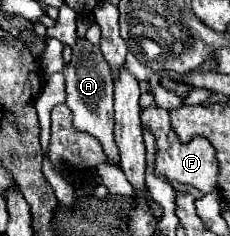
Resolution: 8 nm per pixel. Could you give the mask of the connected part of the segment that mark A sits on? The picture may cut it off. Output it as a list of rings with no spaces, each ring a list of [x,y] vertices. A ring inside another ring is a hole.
[[[77,38],[73,46],[73,58],[67,66],[63,66],[61,72],[67,82],[65,104],[73,112],[73,126],[95,136],[101,142],[105,154],[113,162],[119,162],[117,146],[113,142],[113,78],[109,74],[109,66],[105,66],[105,58],[101,58],[99,44],[91,44],[87,38]]]

